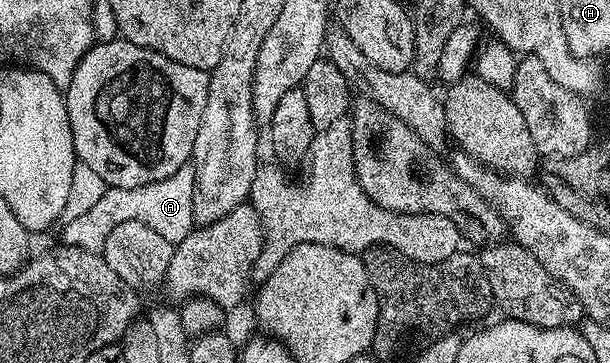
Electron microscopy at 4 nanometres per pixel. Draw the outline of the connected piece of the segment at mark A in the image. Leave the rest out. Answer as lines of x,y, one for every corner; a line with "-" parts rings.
188,163
182,165
169,179
161,179
157,183
145,183
145,187
129,187
128,189
108,188
101,199
85,215
78,216
73,222
62,226
62,244
82,249
102,250
105,239
109,239
109,231
121,223
145,223
145,227
153,227
157,235
169,239
173,243
184,241
196,228
193,215
193,187
195,186
195,166

